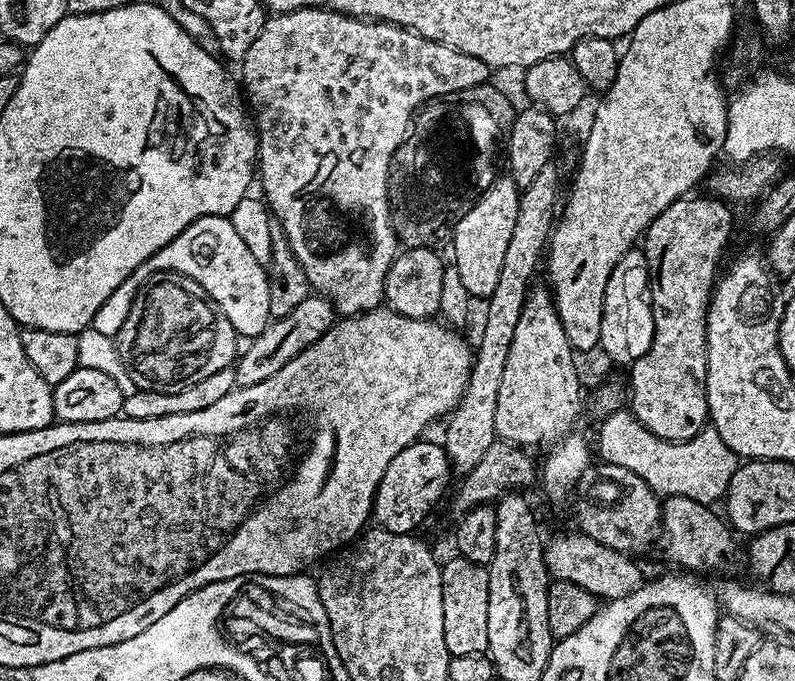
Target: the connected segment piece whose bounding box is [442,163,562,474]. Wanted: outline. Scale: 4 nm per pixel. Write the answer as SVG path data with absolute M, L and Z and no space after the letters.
M555 163L547 164L534 178L534 182L530 182L530 186L526 186L520 193L518 218L514 221L514 231L510 233L510 243L506 246L506 254L502 258L502 271L498 274L498 286L494 286L494 294L487 297L488 313L484 316L484 329L480 332L480 341L474 344L472 373L468 376L468 385L464 388L462 398L446 417L448 429L444 432L442 447L453 469L460 474L474 470L474 466L482 462L486 450L490 450L490 446L498 438L494 426L494 413L498 406L498 386L502 383L502 373L506 370L506 357L510 354L510 342L514 342L514 330L518 327L518 318L522 318L522 306L533 287L532 279L536 276L536 267L539 264L541 267L542 259L545 257L558 214L558 205L562 200L560 172L556 167Z

